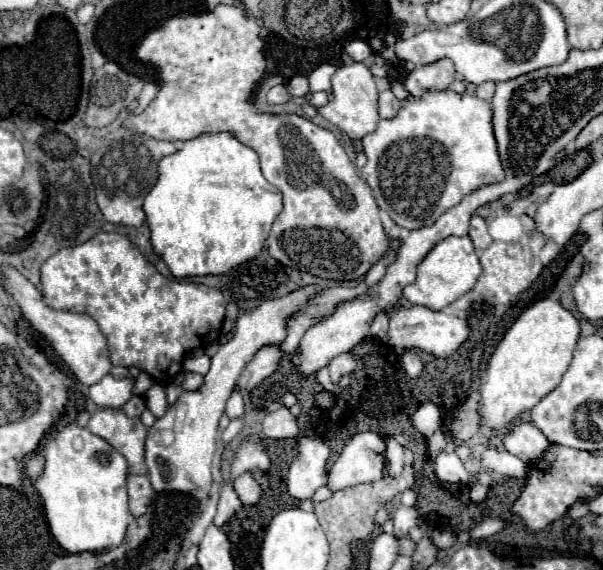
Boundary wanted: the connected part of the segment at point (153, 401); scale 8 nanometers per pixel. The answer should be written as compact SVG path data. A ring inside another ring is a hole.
M160 385L150 387L150 391L144 395L144 403L146 403L146 407L148 407L148 411L150 411L152 415L156 415L156 417L164 415L164 411L166 411L166 407L168 407L164 389L162 389Z

